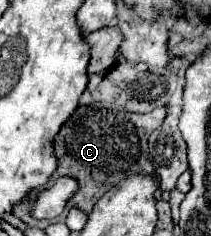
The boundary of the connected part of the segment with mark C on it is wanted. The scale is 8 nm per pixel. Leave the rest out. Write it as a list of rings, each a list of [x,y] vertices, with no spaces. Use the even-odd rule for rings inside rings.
[[[112,103],[78,105],[76,111],[68,117],[68,121],[60,127],[58,135],[54,137],[54,153],[58,159],[58,167],[52,173],[52,177],[72,175],[80,181],[80,193],[76,193],[76,197],[66,205],[64,217],[72,207],[90,213],[94,203],[106,191],[110,191],[114,185],[118,185],[122,179],[134,173],[138,175],[154,173],[154,167],[146,155],[146,139],[156,127],[160,127],[160,121],[164,121],[164,117],[166,117],[164,107],[140,115],[120,109],[118,105]]]

